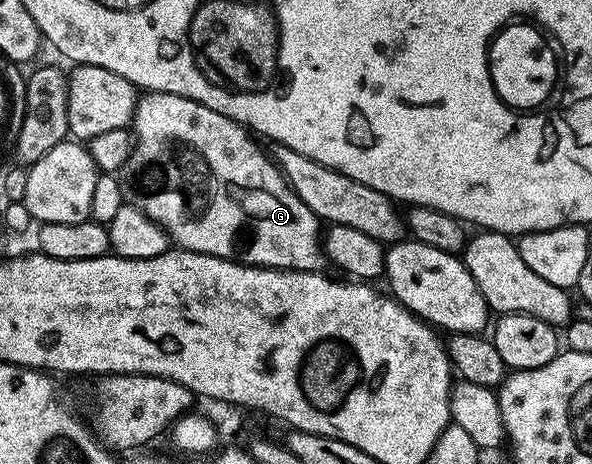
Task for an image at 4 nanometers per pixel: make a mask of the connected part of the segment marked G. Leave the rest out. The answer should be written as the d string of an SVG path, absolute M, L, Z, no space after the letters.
M144 91L138 97L133 117L133 147L131 157L125 165L125 172L131 175L129 184L129 200L153 222L160 224L167 231L170 243L178 246L184 252L200 252L217 258L235 260L238 264L252 264L258 268L288 268L294 272L317 272L325 264L325 253L321 239L321 221L319 217L301 202L301 198L289 186L283 172L276 166L270 155L263 153L260 141L248 129L236 120L225 118L225 114L217 114L217 110L209 110L209 106L201 106L201 102L193 102L184 96L169 94L168 92Z

